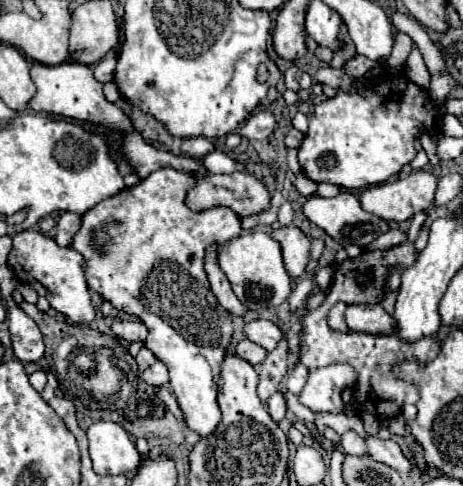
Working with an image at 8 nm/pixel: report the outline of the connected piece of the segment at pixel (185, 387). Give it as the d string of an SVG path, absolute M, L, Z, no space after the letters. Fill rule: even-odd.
M157 169L147 179L133 187L125 187L117 195L103 199L99 205L83 215L79 233L73 237L71 249L79 251L87 261L87 283L89 287L107 299L115 309L139 317L149 329L145 347L163 361L169 369L171 389L177 403L185 415L189 429L197 431L201 437L213 433L221 421L221 411L217 407L217 383L213 381L211 367L207 363L207 351L221 351L231 341L233 325L231 313L221 309L215 295L209 289L209 281L203 269L203 255L209 243L225 243L231 237L239 237L241 217L229 207L209 207L203 211L191 211L185 203L187 193L197 185L197 177L177 169ZM111 227L111 237L105 243L105 251L93 247L93 233Z

